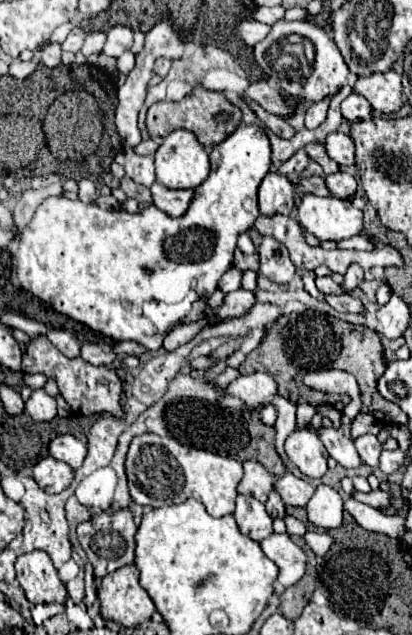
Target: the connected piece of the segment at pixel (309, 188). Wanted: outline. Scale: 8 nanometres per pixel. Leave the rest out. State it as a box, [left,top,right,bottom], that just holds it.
[296,176,330,196]

